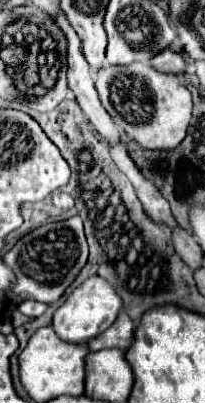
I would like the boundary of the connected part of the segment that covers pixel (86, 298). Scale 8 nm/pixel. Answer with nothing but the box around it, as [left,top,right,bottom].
[51,275,121,345]

